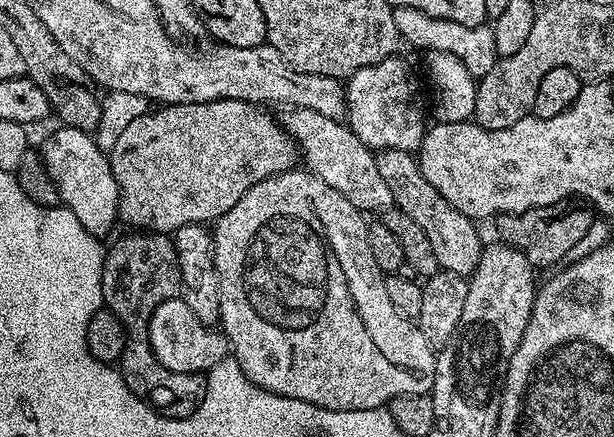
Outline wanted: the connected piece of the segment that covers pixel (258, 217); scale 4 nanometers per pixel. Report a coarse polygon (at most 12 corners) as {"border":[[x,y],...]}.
{"border":[[302,188],[213,225],[218,319],[264,390],[324,410],[414,394]]}

